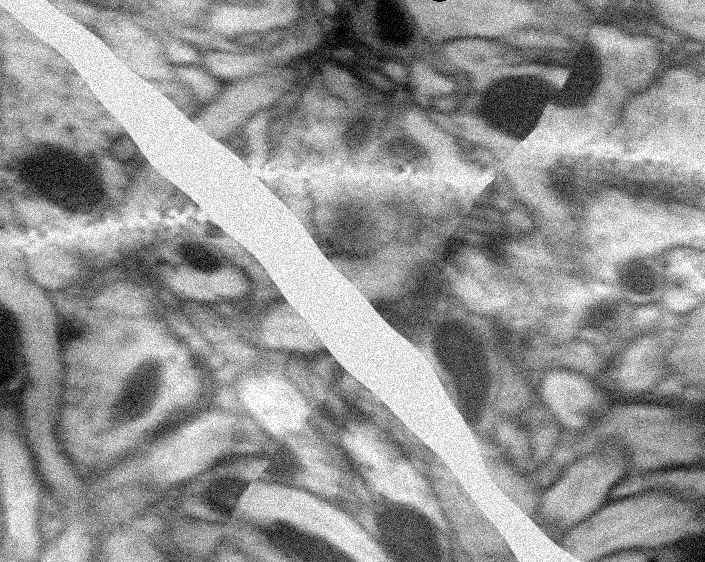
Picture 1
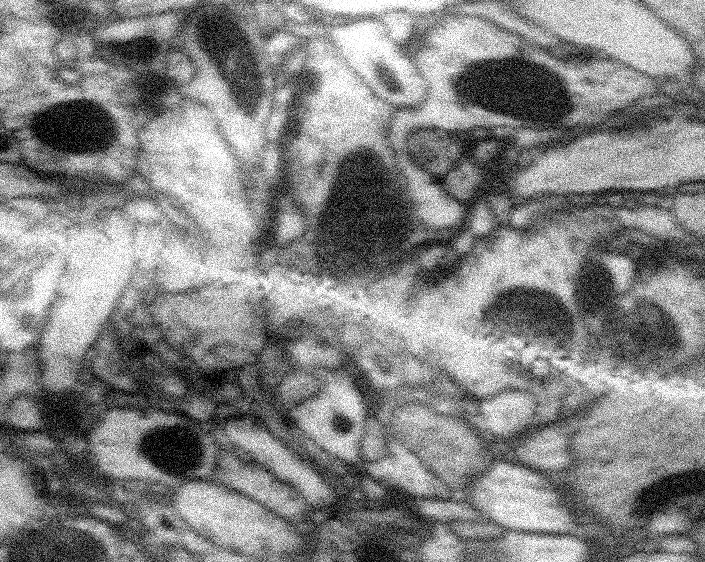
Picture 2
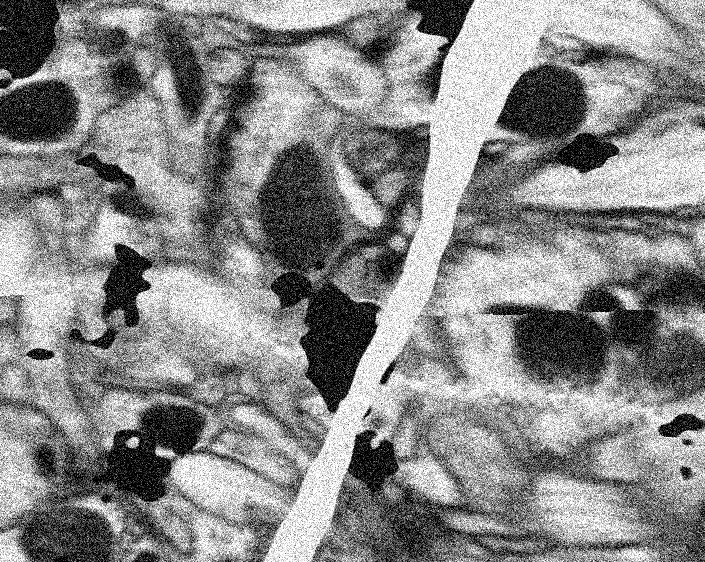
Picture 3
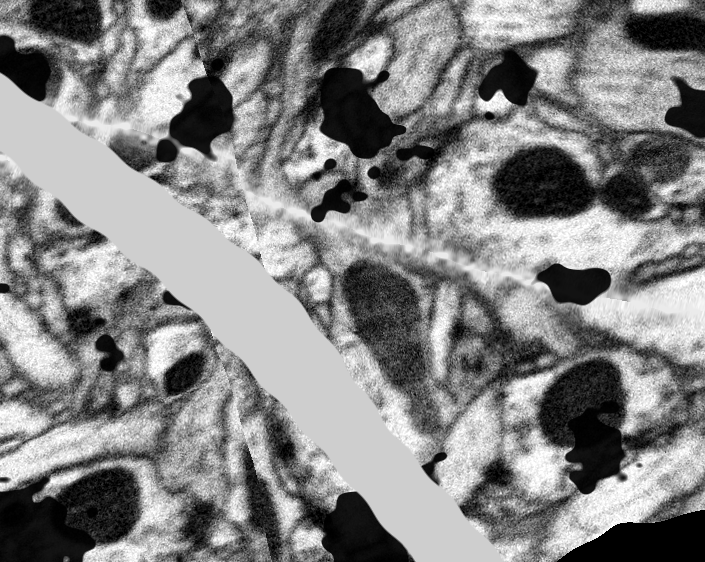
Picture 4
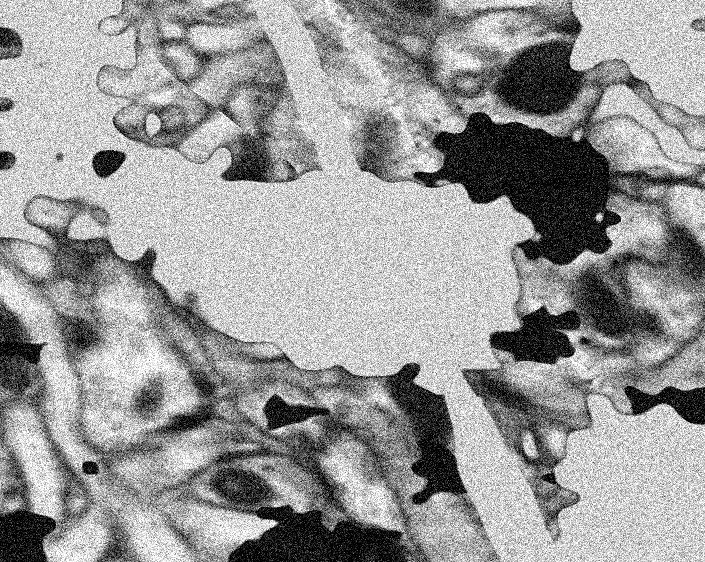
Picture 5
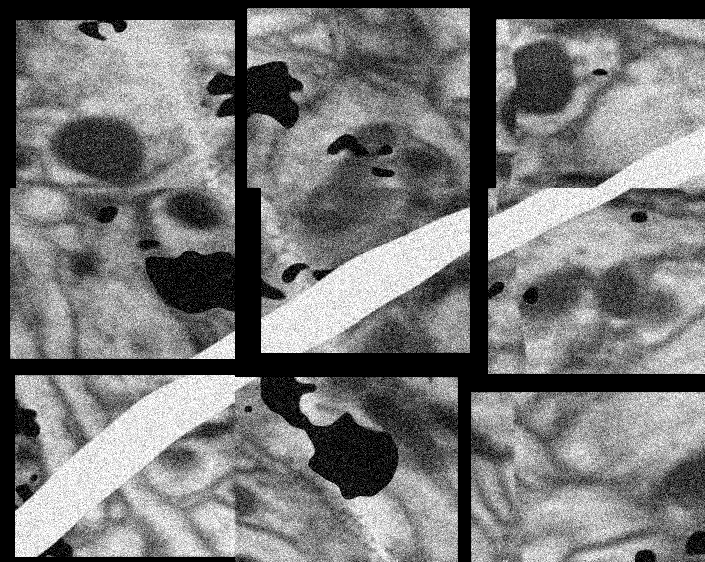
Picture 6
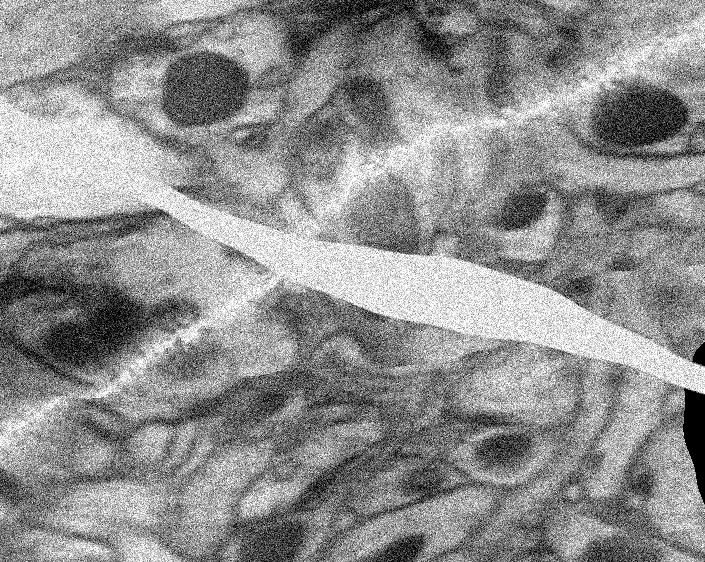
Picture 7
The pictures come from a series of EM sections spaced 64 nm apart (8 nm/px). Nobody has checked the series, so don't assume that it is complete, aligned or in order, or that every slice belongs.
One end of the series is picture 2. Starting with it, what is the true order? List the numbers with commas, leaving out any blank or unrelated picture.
2, 3, 4, 7, 6, 5, 1

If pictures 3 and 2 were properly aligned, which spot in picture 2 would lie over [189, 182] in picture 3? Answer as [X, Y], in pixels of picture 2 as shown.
[247, 211]

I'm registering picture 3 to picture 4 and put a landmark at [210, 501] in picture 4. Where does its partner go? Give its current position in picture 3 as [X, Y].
[143, 91]

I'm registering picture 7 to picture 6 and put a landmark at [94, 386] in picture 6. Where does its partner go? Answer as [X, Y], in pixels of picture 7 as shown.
[565, 424]

